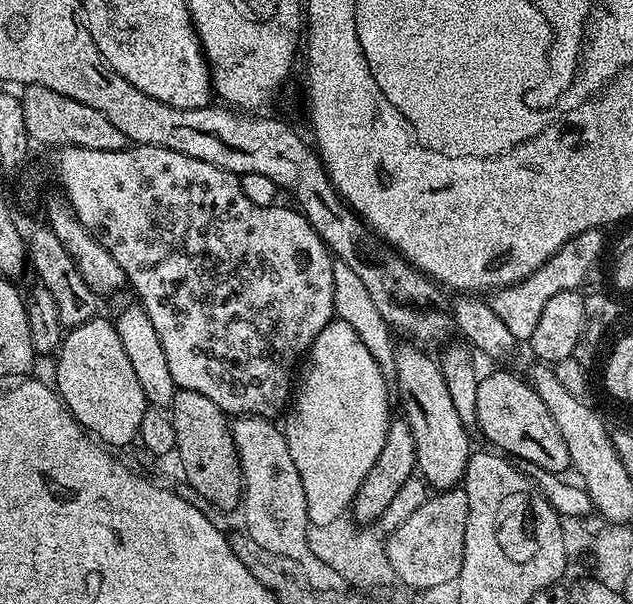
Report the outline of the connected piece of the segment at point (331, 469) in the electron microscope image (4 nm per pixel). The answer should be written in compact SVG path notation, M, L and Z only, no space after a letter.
M334 319L328 323L313 339L312 346L309 347L304 359L302 360L295 388L293 391L293 398L291 401L291 411L293 407L293 421L289 424L284 424L283 430L285 433L285 440L287 441L288 449L290 450L291 459L295 463L295 467L299 471L300 480L303 483L304 496L307 499L308 519L312 526L327 525L332 523L335 519L344 516L352 504L355 493L358 492L358 487L363 483L363 478L367 477L368 470L375 465L375 460L379 457L380 450L383 449L384 438L387 435L387 429L391 422L391 414L389 415L389 391L387 389L387 377L382 373L381 367L375 361L371 353L368 352L367 347L363 345L362 339L351 325L347 325L338 319Z

